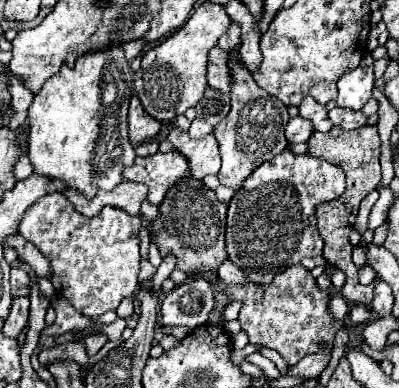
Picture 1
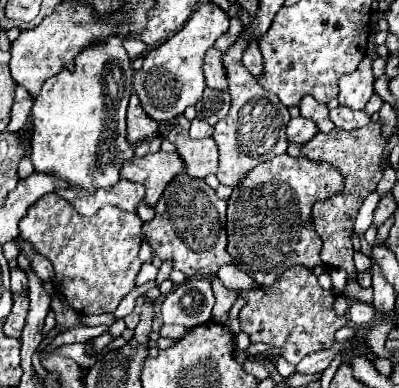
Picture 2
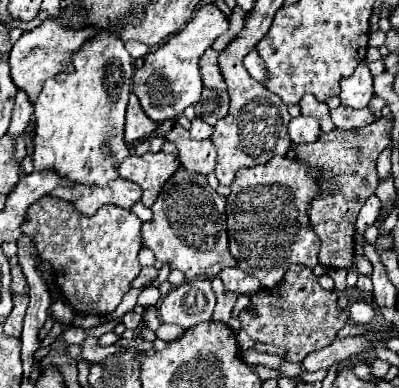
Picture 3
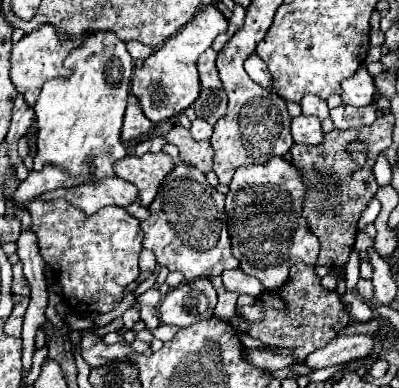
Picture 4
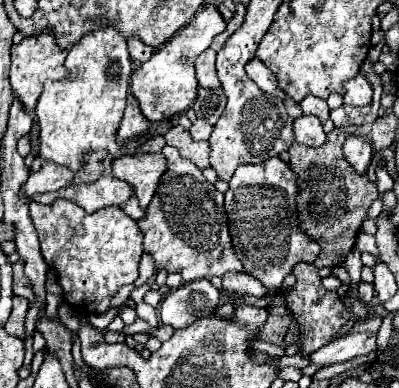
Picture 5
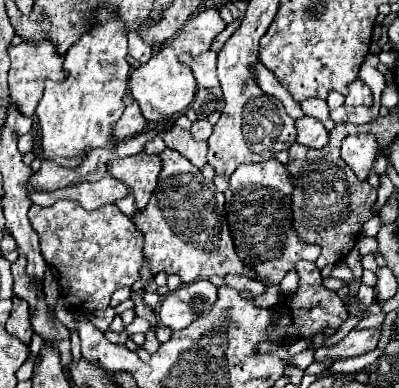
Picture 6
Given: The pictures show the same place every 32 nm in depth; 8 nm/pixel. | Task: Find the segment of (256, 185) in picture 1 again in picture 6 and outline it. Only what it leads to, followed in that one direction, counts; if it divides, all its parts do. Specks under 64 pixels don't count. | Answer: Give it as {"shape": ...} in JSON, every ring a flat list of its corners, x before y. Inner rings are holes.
{"shape":[[266,160,258,164,240,164,230,176,230,186,226,196,226,218,232,228,232,238,240,260,250,268,256,268,264,280,280,284,284,274,294,268,298,260,316,262,320,256,320,246,304,244,294,234,292,212,290,212,292,182,286,166,276,160]]}

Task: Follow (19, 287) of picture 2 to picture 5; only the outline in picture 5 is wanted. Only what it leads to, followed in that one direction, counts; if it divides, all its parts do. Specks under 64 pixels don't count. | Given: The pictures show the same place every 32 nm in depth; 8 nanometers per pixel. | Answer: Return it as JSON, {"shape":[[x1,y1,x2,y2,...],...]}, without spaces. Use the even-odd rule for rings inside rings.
{"shape":[[18,260,14,266,14,294,16,296,24,296,26,300,30,300,30,304,36,300,32,286,26,284,26,276,24,276,24,262]]}

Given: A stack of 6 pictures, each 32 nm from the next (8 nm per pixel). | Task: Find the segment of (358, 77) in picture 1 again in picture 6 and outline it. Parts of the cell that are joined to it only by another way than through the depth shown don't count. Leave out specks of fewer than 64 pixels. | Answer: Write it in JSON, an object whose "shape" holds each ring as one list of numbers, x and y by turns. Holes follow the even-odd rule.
{"shape":[[356,80,348,88,350,88,350,92,346,96,346,106,372,106,374,98,372,98,370,88,364,82]]}

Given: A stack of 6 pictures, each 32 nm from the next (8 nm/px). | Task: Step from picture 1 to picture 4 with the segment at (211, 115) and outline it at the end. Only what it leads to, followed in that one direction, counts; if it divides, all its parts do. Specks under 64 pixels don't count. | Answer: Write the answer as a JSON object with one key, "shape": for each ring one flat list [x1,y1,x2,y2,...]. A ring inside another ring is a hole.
{"shape":[[202,88,198,100,192,104,192,108,196,110,196,116,206,120,208,124,216,124,224,112,226,112,226,104,228,104,228,96,224,90,210,90,210,88]]}

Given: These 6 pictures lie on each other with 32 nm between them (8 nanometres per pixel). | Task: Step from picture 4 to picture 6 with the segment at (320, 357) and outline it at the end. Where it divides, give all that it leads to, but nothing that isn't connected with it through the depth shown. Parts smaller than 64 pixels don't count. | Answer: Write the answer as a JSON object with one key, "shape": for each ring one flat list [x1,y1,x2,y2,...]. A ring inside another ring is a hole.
{"shape":[[382,326,380,328,368,328,368,330,352,330,340,344,336,344,332,348,318,348,316,360,324,360,324,358,346,360,352,356,366,354,366,352,376,348,380,334,382,334]]}

